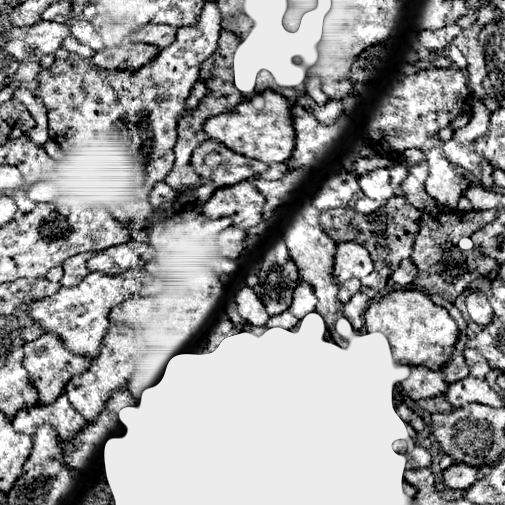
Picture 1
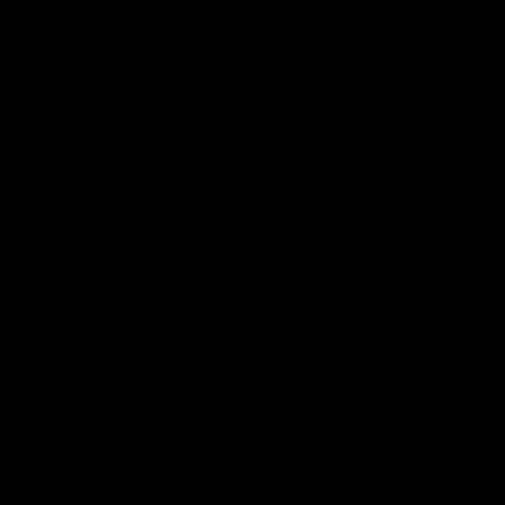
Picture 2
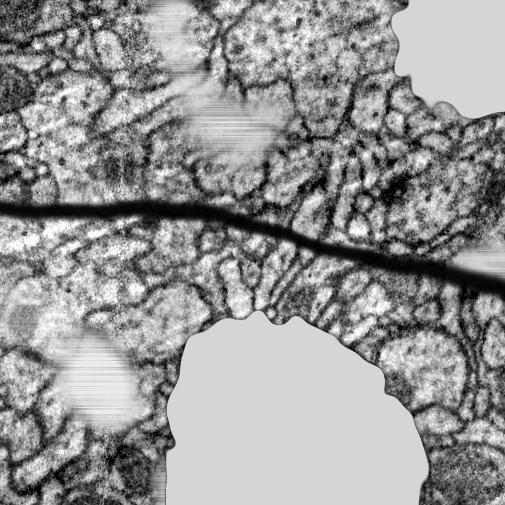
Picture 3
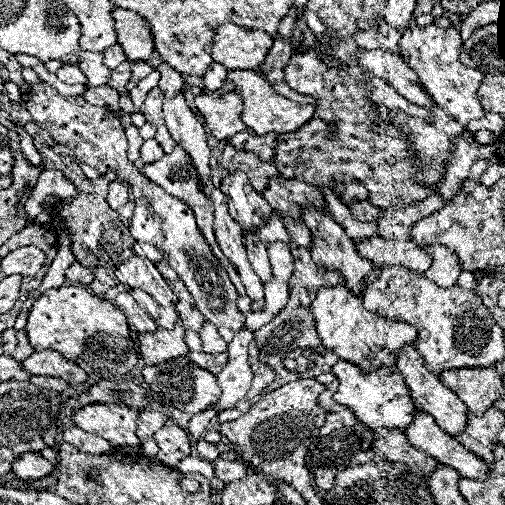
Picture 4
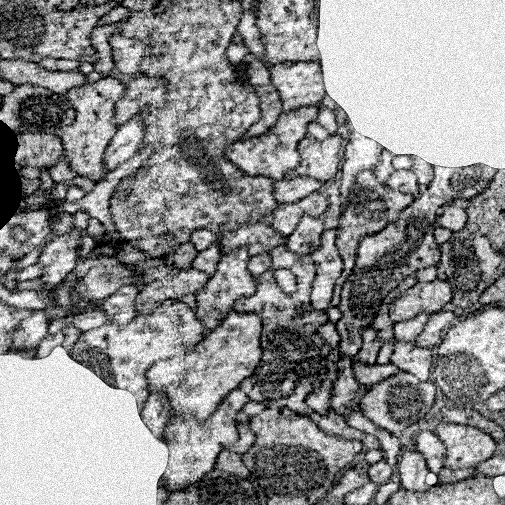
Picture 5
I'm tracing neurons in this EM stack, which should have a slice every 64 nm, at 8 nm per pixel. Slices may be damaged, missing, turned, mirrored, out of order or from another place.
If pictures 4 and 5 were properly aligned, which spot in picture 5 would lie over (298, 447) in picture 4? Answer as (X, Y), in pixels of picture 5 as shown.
(268, 488)

